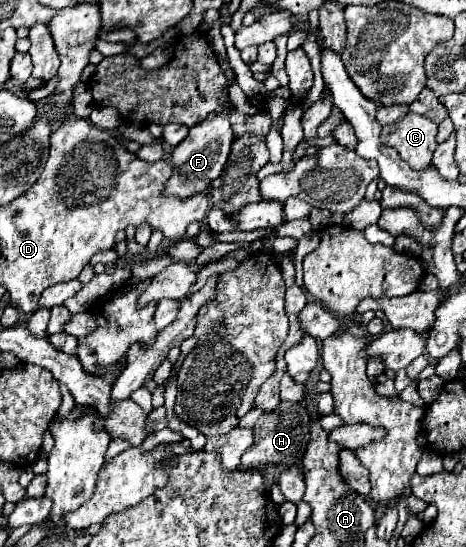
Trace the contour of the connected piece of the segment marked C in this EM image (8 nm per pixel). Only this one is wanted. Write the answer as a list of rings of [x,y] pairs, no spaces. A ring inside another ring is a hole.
[[[408,113],[400,121],[382,129],[382,143],[394,147],[402,161],[412,169],[426,169],[432,163],[432,153],[438,147],[438,125],[418,113]]]

